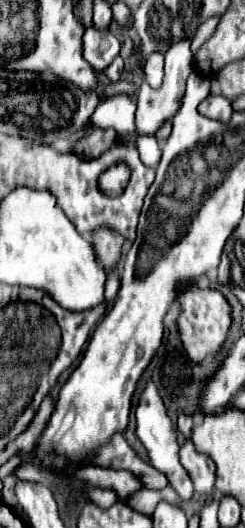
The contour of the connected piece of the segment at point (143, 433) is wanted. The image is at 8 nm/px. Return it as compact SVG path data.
M149 382L147 388L143 390L143 394L139 398L139 406L137 406L135 418L137 418L137 436L143 442L143 446L147 448L151 464L157 470L165 472L169 484L181 496L181 500L185 500L185 502L191 500L191 496L193 496L193 484L191 484L191 478L189 478L187 470L179 462L179 448L181 446L179 446L179 440L177 440L177 432L173 428L173 422L171 422L171 418L169 418L169 414L165 410L165 404L163 404L163 400L161 400L161 396L159 396L159 392L157 392L157 388L155 388L153 382Z

